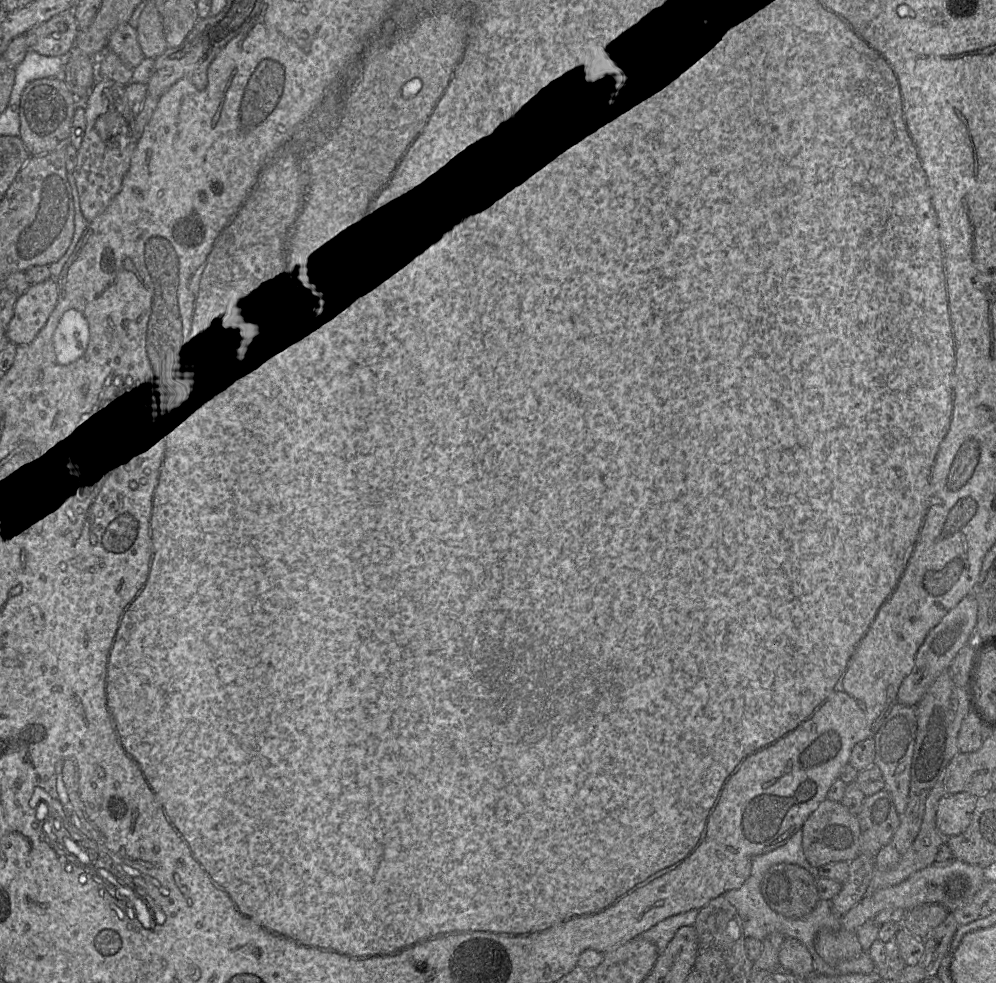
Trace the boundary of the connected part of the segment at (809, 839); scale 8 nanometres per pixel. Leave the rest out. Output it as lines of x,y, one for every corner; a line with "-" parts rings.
825,799
821,802
804,822
801,831
804,856
816,868
831,862
850,862
860,853
858,819
839,801

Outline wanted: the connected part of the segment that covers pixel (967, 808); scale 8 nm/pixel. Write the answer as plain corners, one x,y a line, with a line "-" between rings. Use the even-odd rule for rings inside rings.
967,792
943,796
937,804
936,827
944,838
959,835
970,823
977,797

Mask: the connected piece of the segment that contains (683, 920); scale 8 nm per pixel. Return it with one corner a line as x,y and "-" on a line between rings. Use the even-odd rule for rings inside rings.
690,910
670,916
635,938
640,938
654,944
660,955
667,947
676,931
683,926
693,926
699,910

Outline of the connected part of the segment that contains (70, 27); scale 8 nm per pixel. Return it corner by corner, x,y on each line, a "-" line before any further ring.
64,11
33,27
25,36
29,50
44,56
67,57
74,49
78,31
73,11

